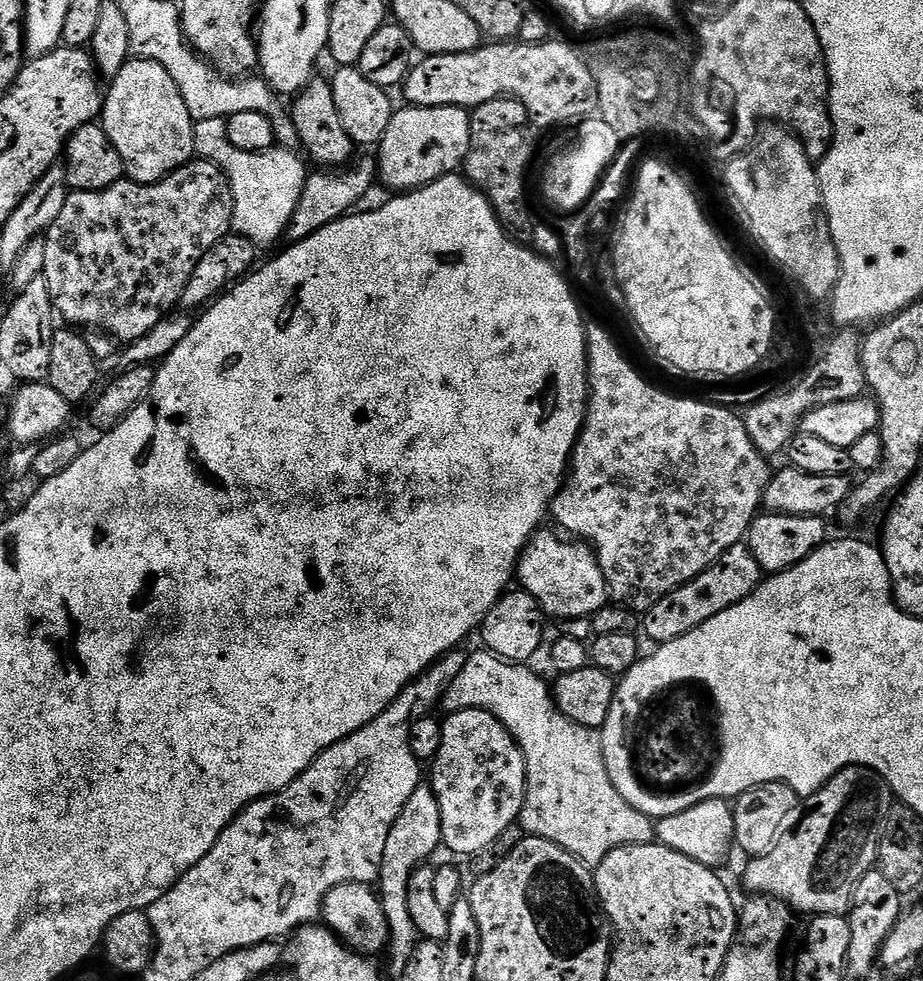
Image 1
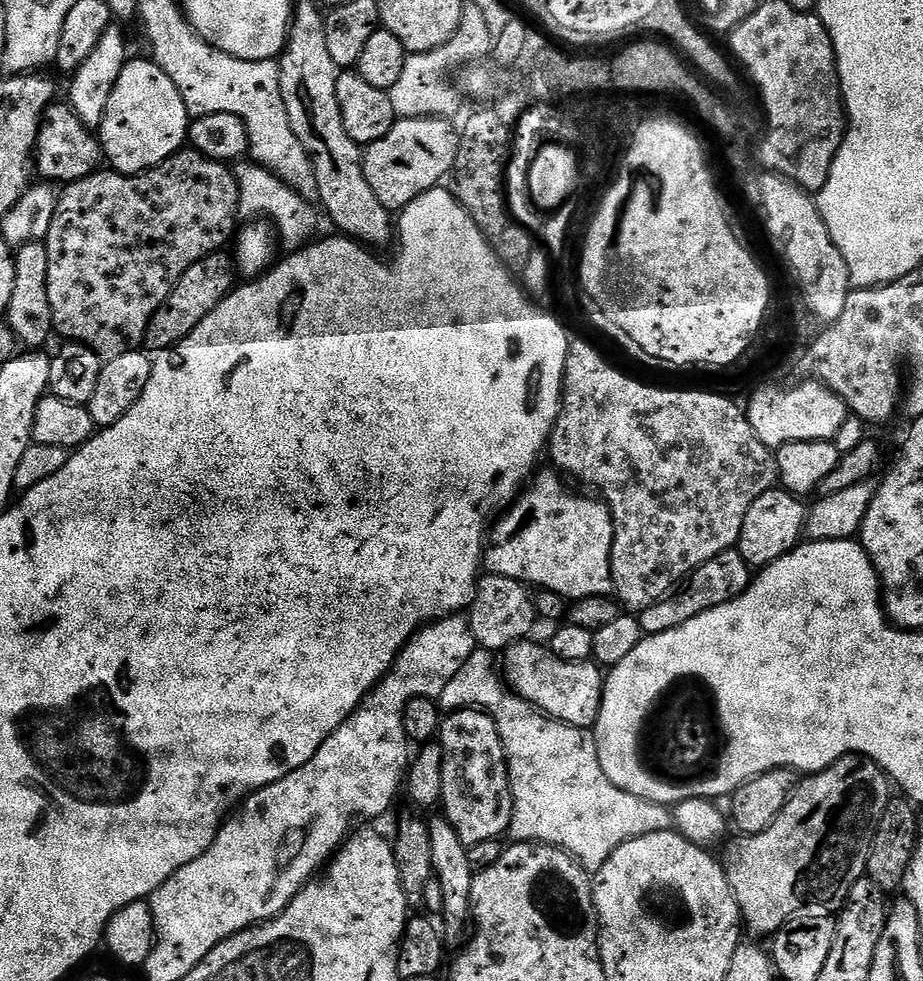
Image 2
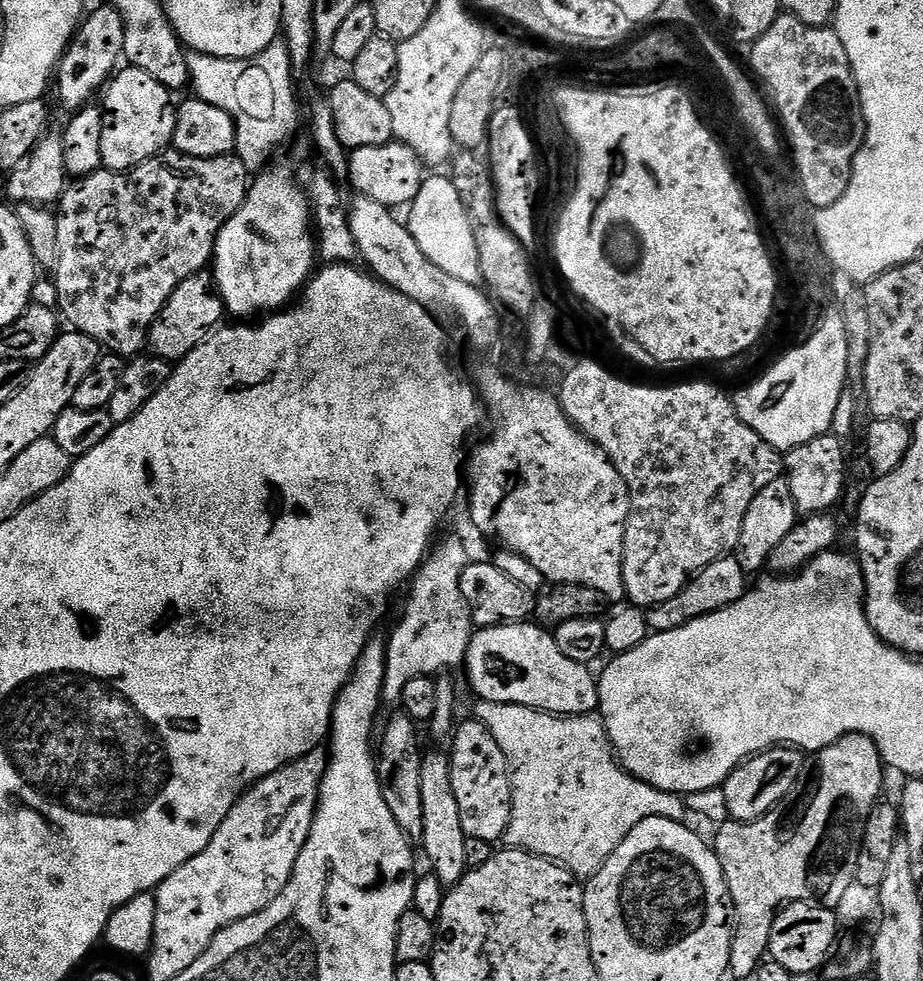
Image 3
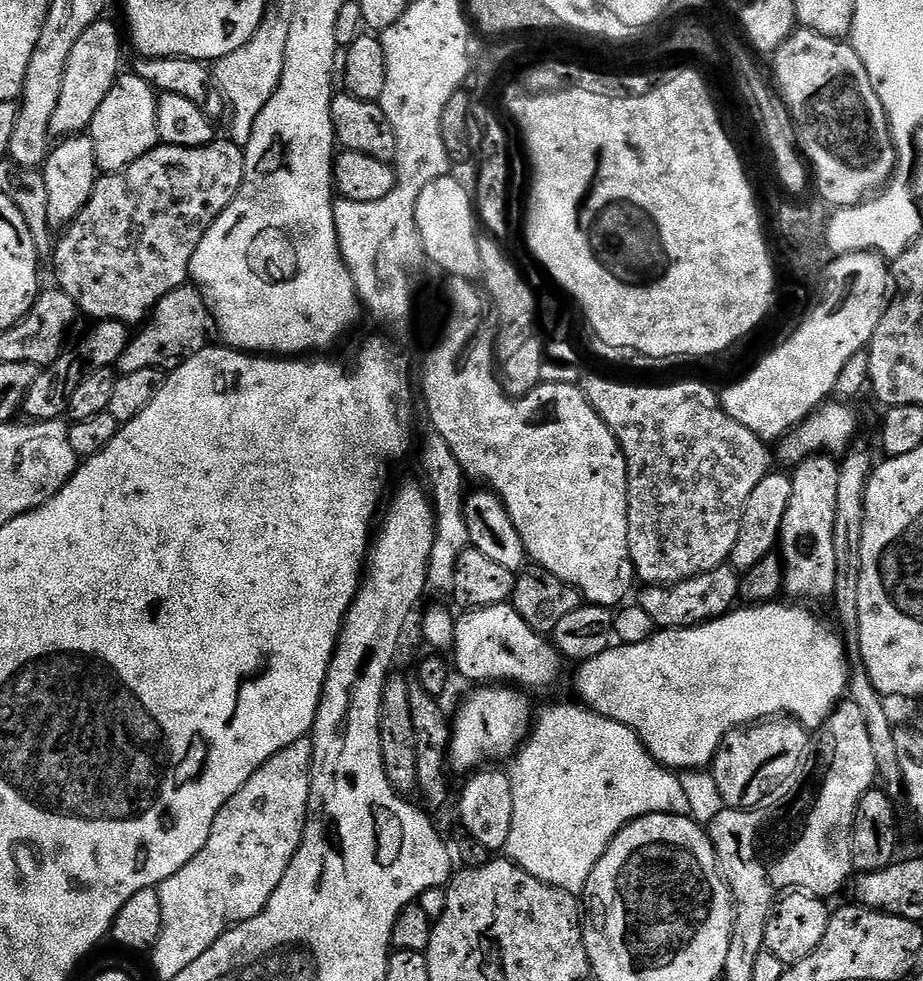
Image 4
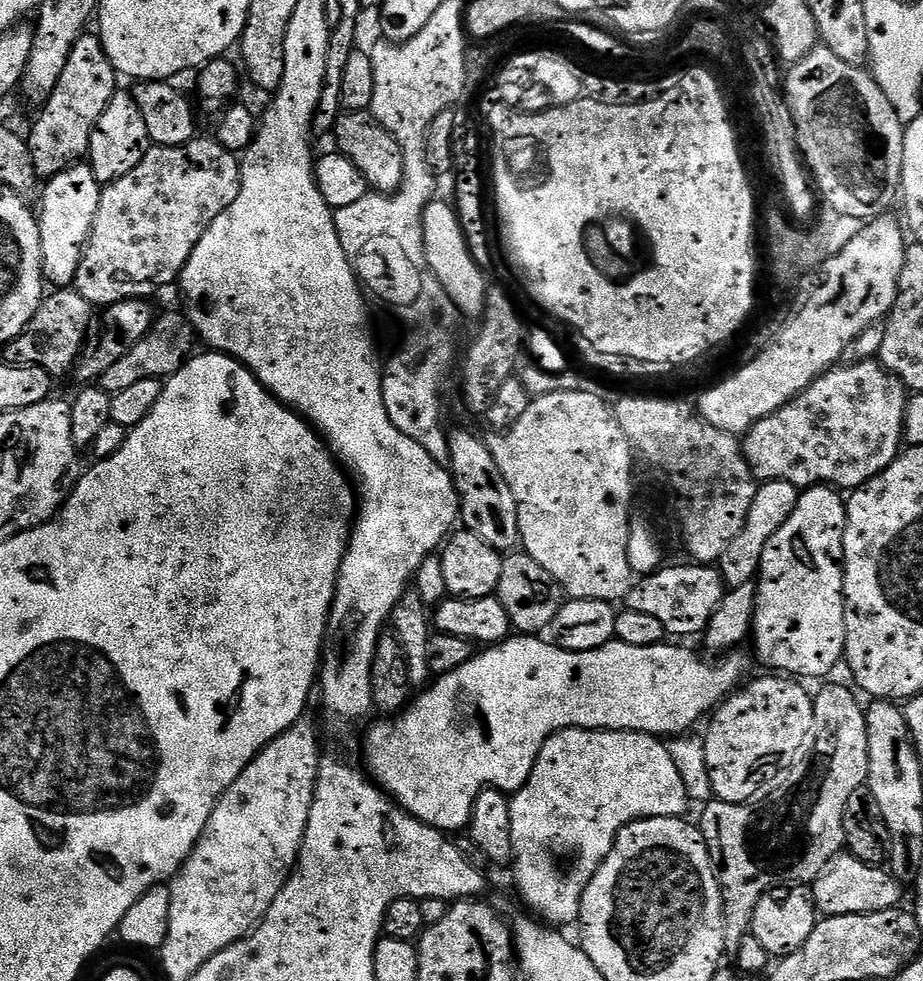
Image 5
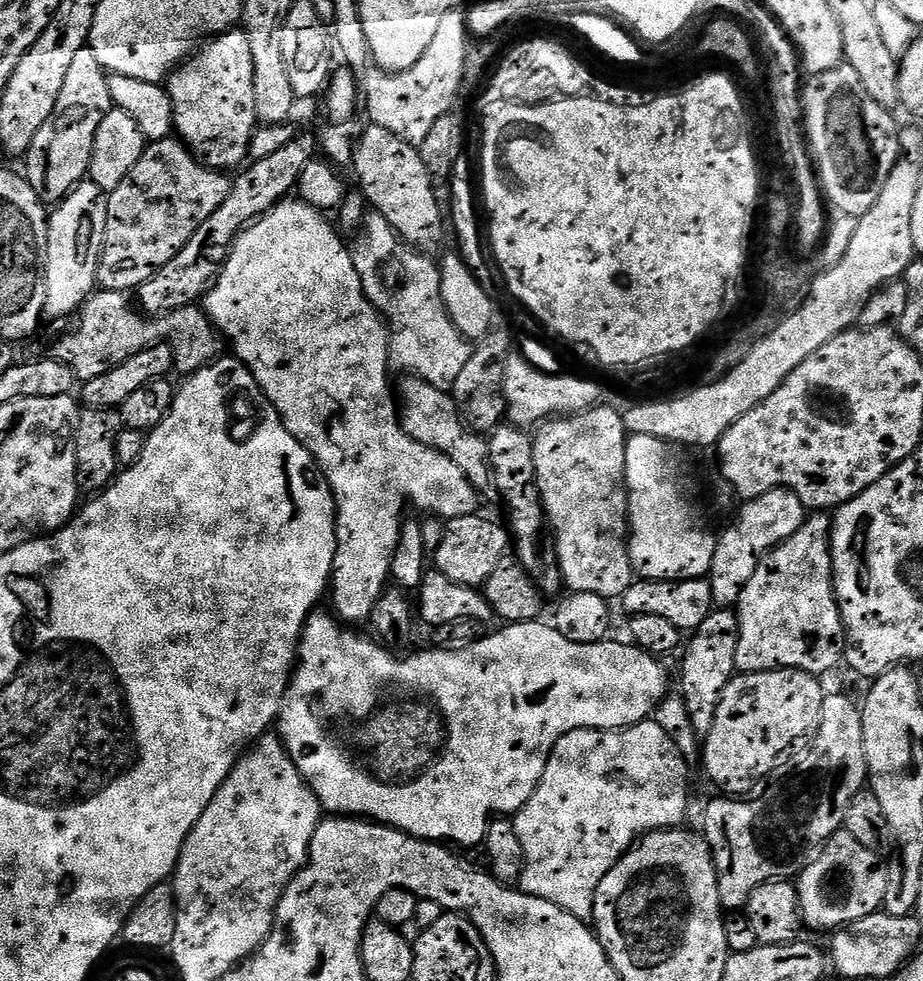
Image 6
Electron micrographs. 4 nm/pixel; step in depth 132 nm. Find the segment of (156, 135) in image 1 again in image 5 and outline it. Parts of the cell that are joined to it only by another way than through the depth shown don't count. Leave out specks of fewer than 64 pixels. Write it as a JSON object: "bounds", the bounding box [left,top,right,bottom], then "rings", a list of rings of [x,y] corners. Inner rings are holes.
{"bounds":[86,90,151,186],"rings":[[[117,90],[114,98],[110,98],[110,106],[102,110],[102,118],[98,118],[98,126],[94,126],[88,147],[86,160],[91,164],[98,182],[103,186],[122,178],[122,174],[130,174],[130,170],[146,158],[151,147],[150,130],[146,128],[135,95],[131,91]]]}

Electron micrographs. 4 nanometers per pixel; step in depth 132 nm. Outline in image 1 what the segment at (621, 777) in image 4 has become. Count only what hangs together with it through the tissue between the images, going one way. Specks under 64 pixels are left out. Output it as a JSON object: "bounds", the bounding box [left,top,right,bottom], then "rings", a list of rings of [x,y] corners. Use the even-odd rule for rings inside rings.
{"bounds":[442,650,657,866],"rings":[[[487,650],[468,652],[468,661],[462,670],[458,670],[458,678],[450,682],[444,692],[442,708],[445,713],[461,712],[463,708],[486,710],[506,726],[506,730],[514,738],[514,742],[522,750],[526,762],[526,798],[524,808],[520,811],[519,825],[530,836],[541,836],[566,850],[574,858],[584,864],[595,866],[602,863],[611,852],[625,848],[631,844],[650,844],[657,839],[656,824],[652,817],[642,814],[610,782],[610,774],[606,770],[604,751],[600,741],[600,732],[582,726],[560,713],[550,684],[536,672],[528,669],[524,662],[502,660]]]}

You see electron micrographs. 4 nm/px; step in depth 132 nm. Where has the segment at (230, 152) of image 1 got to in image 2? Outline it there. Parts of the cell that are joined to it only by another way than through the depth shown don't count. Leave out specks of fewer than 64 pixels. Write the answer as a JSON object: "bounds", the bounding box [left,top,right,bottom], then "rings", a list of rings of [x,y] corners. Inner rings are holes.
{"bounds":[234,162,321,254],"rings":[[[240,162],[235,165],[234,171],[240,195],[240,216],[245,221],[256,222],[263,218],[265,221],[271,222],[278,233],[279,243],[283,247],[285,244],[289,248],[287,251],[292,254],[299,252],[317,235],[317,233],[315,234],[316,227],[319,226],[321,217],[318,215],[313,201],[299,196],[293,188],[283,184],[274,173],[266,170],[261,164]]]}

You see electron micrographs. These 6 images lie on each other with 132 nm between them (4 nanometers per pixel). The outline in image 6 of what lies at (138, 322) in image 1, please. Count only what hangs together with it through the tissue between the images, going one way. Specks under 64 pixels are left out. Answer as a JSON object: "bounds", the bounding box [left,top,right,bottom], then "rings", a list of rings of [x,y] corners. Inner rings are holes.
{"bounds":[96,138,232,293],"rings":[[[176,138],[153,140],[147,145],[138,158],[138,166],[126,174],[122,186],[118,190],[107,193],[108,213],[106,214],[106,238],[100,255],[100,265],[96,275],[96,283],[106,292],[131,293],[139,290],[166,262],[170,262],[194,238],[198,226],[226,202],[232,189],[232,180],[223,171],[207,168],[200,163],[191,152],[188,145]]]}

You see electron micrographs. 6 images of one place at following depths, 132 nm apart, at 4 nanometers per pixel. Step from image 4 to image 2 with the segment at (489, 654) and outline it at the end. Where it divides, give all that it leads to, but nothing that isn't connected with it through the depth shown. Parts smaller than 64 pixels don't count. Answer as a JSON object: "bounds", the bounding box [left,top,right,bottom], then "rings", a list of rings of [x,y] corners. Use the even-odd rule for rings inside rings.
{"bounds":[502,642,605,729],"rings":[[[533,642],[512,645],[503,653],[502,676],[509,688],[540,711],[575,728],[595,729],[604,697],[605,673],[595,662],[576,663],[556,657],[551,647]]]}

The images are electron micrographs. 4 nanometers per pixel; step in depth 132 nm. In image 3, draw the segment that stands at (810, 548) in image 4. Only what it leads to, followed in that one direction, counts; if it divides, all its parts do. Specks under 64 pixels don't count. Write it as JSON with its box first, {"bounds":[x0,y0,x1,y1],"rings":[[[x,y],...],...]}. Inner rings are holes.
{"bounds":[784,435,848,516],"rings":[[[826,435],[814,438],[797,448],[787,449],[784,456],[784,472],[794,494],[797,513],[815,516],[817,512],[832,512],[835,504],[841,503],[848,480],[848,460],[844,457],[845,441],[837,436]]]}

